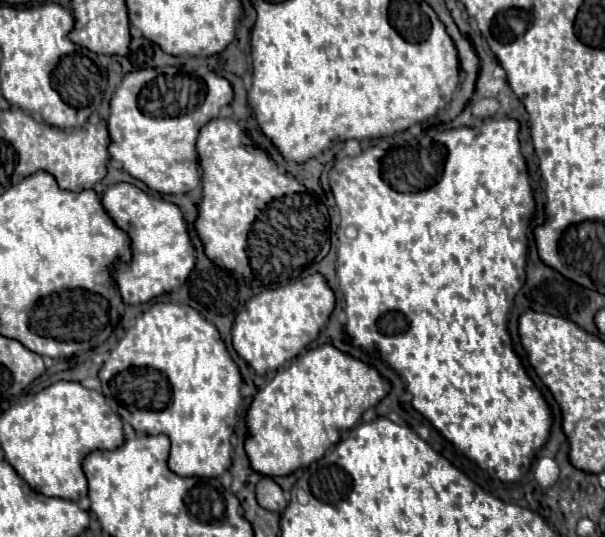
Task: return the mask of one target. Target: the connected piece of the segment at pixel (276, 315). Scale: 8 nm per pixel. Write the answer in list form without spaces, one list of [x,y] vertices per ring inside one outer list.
[[[321,273],[309,275],[285,287],[263,291],[251,297],[233,323],[233,347],[235,351],[259,373],[267,375],[293,357],[299,355],[309,343],[313,343],[321,327],[329,321],[335,309],[335,295]]]

